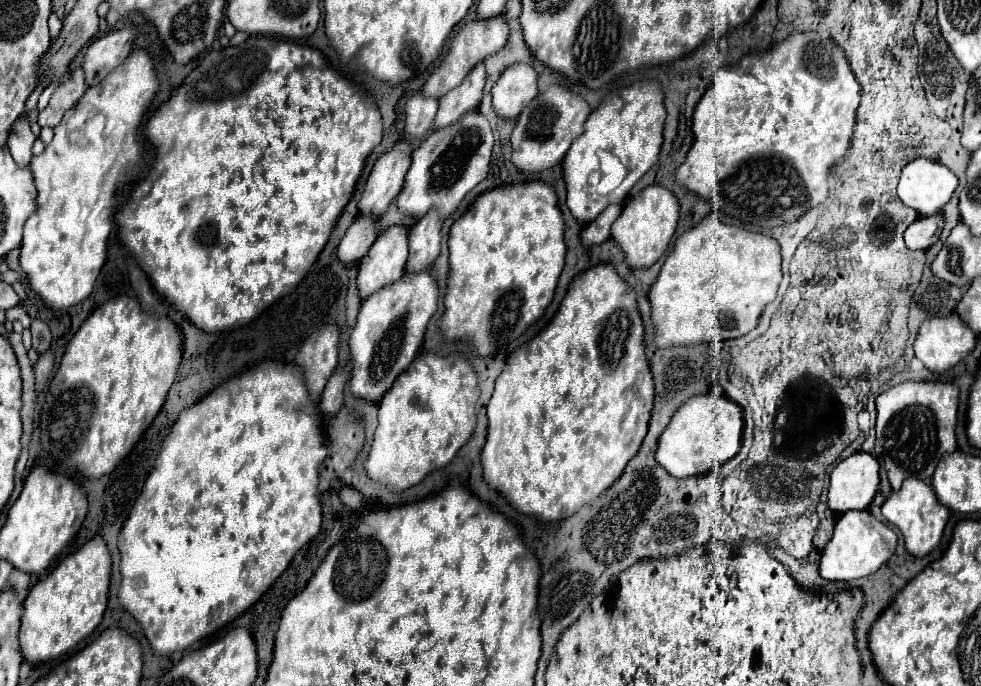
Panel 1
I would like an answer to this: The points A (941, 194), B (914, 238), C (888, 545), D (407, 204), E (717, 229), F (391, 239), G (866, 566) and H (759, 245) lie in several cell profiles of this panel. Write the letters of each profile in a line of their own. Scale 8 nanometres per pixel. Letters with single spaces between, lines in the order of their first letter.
A
B
C G
D
E H
F

